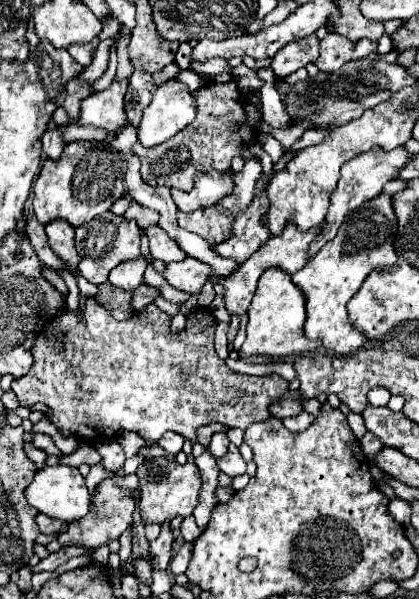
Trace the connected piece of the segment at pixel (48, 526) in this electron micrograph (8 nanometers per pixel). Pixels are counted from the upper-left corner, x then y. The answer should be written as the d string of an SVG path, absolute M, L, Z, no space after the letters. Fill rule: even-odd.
M39 513L39 515L35 517L35 523L39 525L39 531L45 533L45 535L59 533L59 529L63 527L63 521L59 521L59 519L51 519L51 517L43 515L43 513Z

